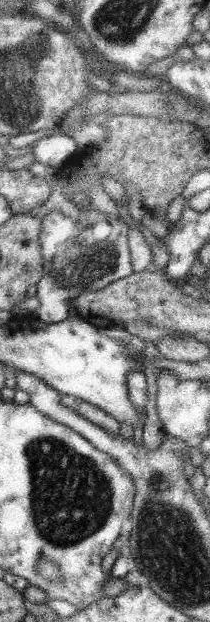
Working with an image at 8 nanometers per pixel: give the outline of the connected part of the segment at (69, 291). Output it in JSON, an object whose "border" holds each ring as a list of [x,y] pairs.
{"border":[[[85,203],[79,206],[78,223],[61,216],[59,210],[45,209],[40,215],[41,228],[37,242],[41,252],[42,277],[36,281],[38,306],[33,311],[43,324],[61,322],[67,317],[65,300],[75,298],[80,292],[103,288],[110,282],[132,273],[128,250],[128,226],[117,217],[90,209]]]}

